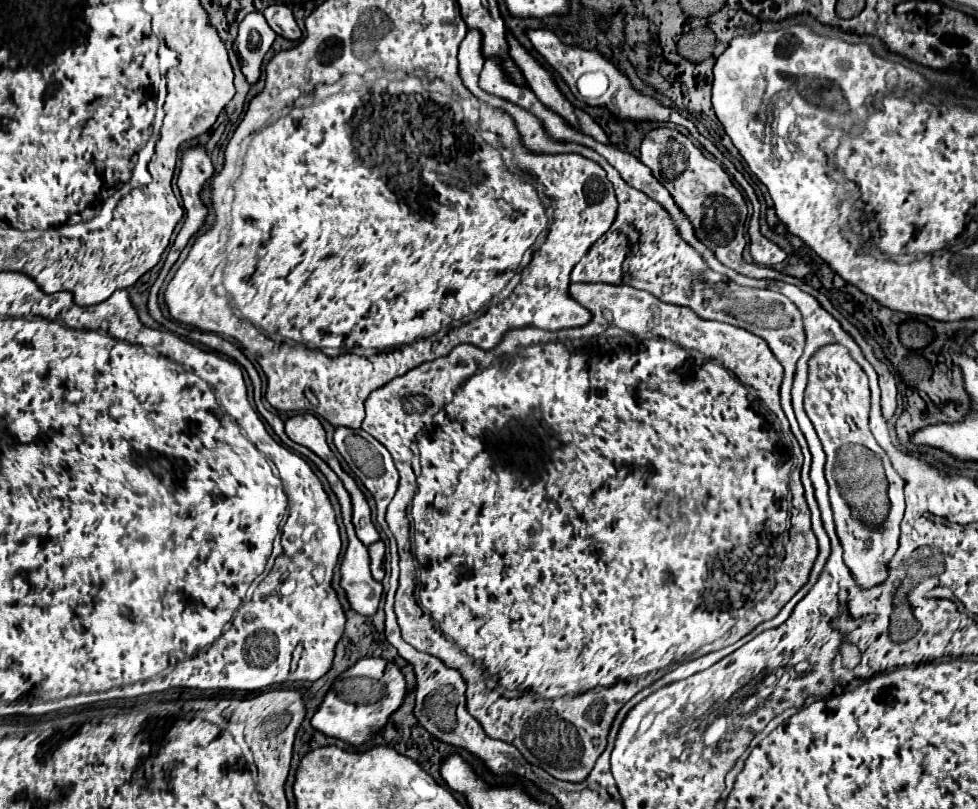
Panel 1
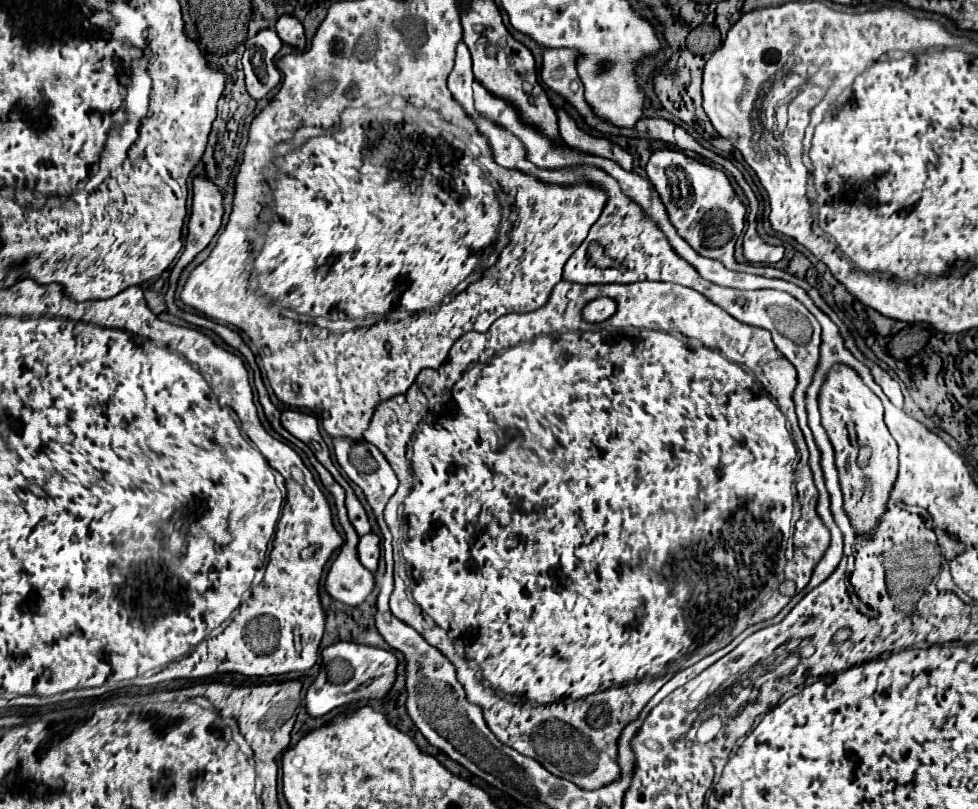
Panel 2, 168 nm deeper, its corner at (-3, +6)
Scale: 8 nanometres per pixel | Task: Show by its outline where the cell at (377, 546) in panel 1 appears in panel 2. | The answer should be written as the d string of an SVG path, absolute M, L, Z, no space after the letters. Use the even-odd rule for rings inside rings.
M365 534L359 538L359 544L357 544L357 554L359 554L359 562L375 572L377 570L377 562L379 562L379 556L381 556L381 548L379 548L379 536L375 534Z

